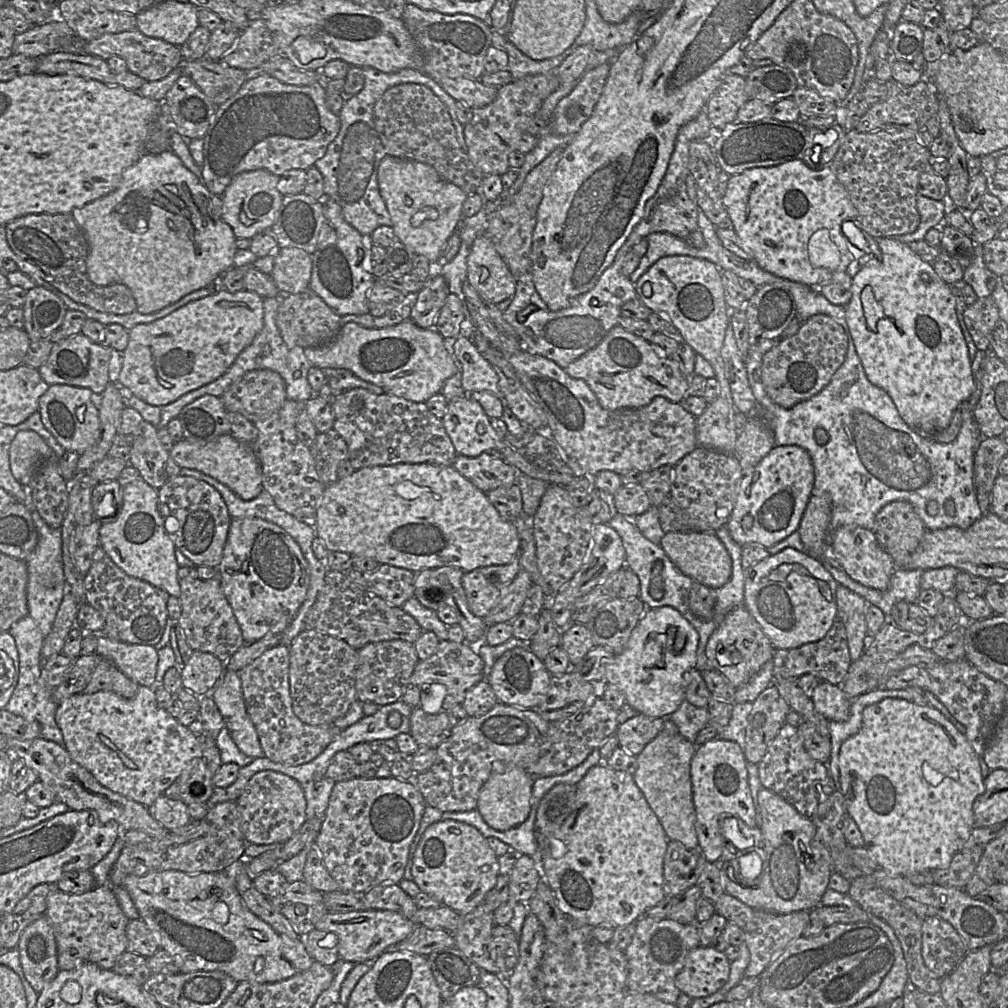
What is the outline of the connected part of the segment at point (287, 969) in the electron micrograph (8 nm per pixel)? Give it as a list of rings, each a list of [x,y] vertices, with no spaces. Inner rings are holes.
[[[166,870],[158,872],[149,872],[142,876],[131,875],[128,876],[123,884],[123,887],[128,891],[134,905],[146,925],[157,936],[160,948],[169,953],[176,961],[180,968],[180,973],[190,973],[195,971],[222,971],[234,978],[238,983],[240,982],[255,982],[255,983],[274,983],[289,979],[294,975],[304,972],[309,969],[314,960],[309,956],[304,945],[304,937],[300,939],[290,939],[287,936],[280,935],[274,931],[262,919],[254,915],[246,907],[241,895],[239,894],[235,883],[231,880],[224,871],[209,872],[209,873],[187,873],[176,870]]]

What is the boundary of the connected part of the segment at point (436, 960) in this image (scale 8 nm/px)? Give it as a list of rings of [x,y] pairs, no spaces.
[[[445,948],[432,952],[427,959],[442,1000],[451,998],[462,988],[478,986],[479,967],[458,948]]]

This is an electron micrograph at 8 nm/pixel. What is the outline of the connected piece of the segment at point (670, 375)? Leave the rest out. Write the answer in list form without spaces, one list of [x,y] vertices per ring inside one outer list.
[[[620,324],[596,347],[570,363],[565,371],[572,378],[584,380],[601,407],[607,410],[643,407],[657,396],[679,403],[690,387],[690,378],[681,373],[674,359],[661,354],[650,341],[626,331]]]

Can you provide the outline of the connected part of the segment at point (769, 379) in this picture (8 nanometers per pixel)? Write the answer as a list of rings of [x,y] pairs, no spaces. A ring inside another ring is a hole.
[[[817,314],[801,324],[794,335],[781,338],[763,356],[761,374],[769,398],[783,408],[808,400],[831,381],[843,364],[848,340],[843,327],[825,314]]]

